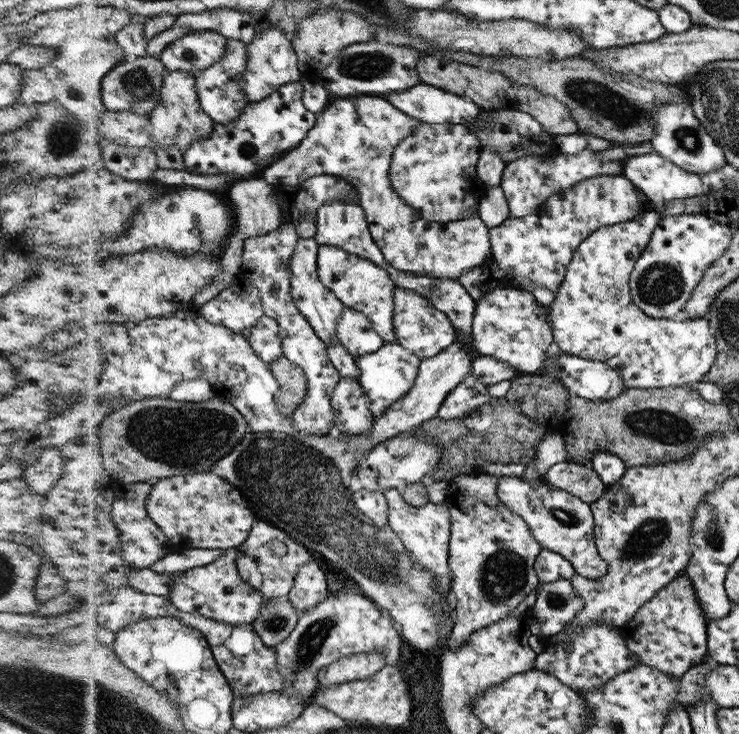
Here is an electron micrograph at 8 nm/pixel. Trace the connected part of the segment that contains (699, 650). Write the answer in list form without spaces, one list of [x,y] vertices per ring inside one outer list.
[[[683,572],[641,607],[634,619],[622,627],[622,636],[628,650],[642,665],[657,668],[678,679],[707,654],[707,622],[692,582]]]

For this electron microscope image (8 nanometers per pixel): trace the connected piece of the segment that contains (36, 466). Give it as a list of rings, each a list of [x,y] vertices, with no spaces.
[[[46,447],[35,463],[23,474],[23,479],[34,492],[45,495],[54,487],[64,472],[64,459],[61,447]]]

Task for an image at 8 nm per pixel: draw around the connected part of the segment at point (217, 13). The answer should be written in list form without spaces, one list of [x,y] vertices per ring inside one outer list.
[[[219,8],[203,13],[188,13],[179,17],[178,22],[172,28],[164,30],[164,32],[161,32],[156,38],[150,41],[150,44],[148,44],[148,55],[160,57],[170,44],[188,35],[188,33],[192,33],[192,31],[220,31],[229,40],[242,40],[247,44],[251,44],[255,40],[255,37],[258,36],[258,33],[266,31],[271,26],[268,13],[262,13],[258,10],[246,12],[234,8]]]

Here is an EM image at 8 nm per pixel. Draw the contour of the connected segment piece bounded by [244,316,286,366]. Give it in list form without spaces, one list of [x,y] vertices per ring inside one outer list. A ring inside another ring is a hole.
[[[264,316],[261,323],[246,328],[244,335],[253,344],[262,359],[272,366],[274,361],[281,359],[285,352],[285,337],[281,335],[281,324],[273,317]]]

